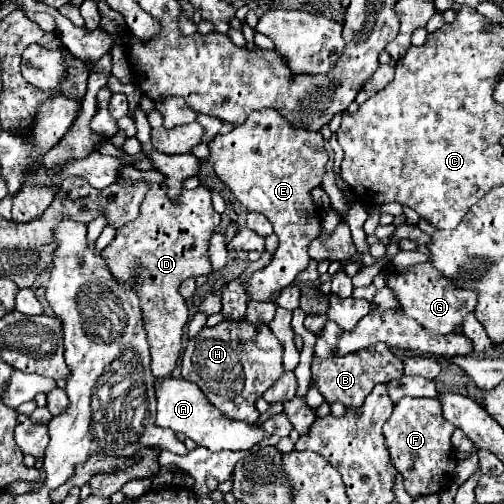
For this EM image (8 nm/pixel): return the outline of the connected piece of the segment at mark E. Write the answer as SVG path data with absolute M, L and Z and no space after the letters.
M254 110L240 128L234 128L230 134L224 134L224 136L218 134L210 142L210 158L208 160L212 162L216 176L236 194L236 198L248 210L264 214L270 220L270 224L274 226L274 234L278 236L280 244L278 244L270 264L262 270L256 270L244 282L244 292L248 294L250 300L270 302L274 298L274 294L278 294L282 288L292 284L294 278L310 264L312 258L308 256L308 244L320 236L322 216L320 216L320 212L316 212L318 208L312 198L312 190L322 184L322 178L326 174L328 152L324 150L324 138L320 132L308 132L308 130L294 128L276 110L274 112Z

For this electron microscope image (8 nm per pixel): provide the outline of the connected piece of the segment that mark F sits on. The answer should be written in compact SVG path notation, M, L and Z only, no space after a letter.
M402 398L388 422L384 424L386 446L392 454L392 464L406 478L406 490L412 498L438 494L450 482L456 468L456 458L452 454L452 432L454 426L444 420L440 404L436 398Z

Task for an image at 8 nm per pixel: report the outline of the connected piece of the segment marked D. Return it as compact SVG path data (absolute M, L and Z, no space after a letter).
M148 184L148 194L142 200L138 218L132 220L130 224L126 224L124 228L120 228L116 232L114 240L102 250L102 258L104 258L104 262L108 262L108 268L116 280L120 280L120 282L134 280L132 288L136 290L136 294L140 298L144 330L146 330L146 338L150 344L150 352L152 352L150 368L152 368L154 376L168 376L174 370L176 360L182 352L182 334L184 334L184 326L188 322L188 308L186 308L186 300L180 296L178 288L190 276L212 274L212 266L208 260L208 242L210 242L212 232L218 228L218 224L220 224L220 214L212 206L208 188L204 188L202 184L194 190L182 190L176 200L168 198L166 184Z

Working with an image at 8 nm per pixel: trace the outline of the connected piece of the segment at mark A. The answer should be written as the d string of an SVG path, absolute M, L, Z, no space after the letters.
M156 378L156 402L158 402L158 416L156 426L160 428L172 428L174 432L182 432L190 440L194 440L200 446L210 448L212 452L220 450L248 450L254 444L262 440L262 430L258 426L248 426L240 420L230 420L220 410L216 410L208 398L202 394L202 390L184 378Z

